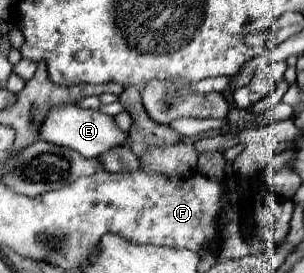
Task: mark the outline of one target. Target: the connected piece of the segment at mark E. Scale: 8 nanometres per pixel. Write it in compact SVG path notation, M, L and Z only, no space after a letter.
M62 105L52 109L40 127L40 135L44 141L74 149L84 157L100 157L102 153L114 147L128 145L128 133L120 131L112 115L104 115L102 111L86 111L86 109L80 109L78 105Z

